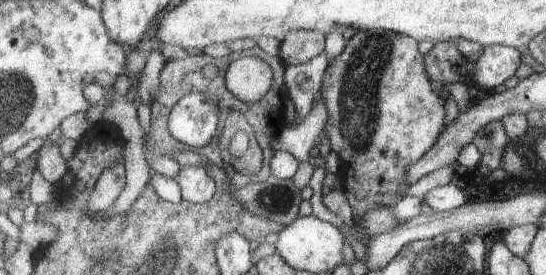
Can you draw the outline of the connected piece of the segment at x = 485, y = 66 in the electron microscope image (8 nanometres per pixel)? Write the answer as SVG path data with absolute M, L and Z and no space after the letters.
M507 45L484 47L475 59L474 80L482 88L496 91L506 80L516 77L522 52Z

